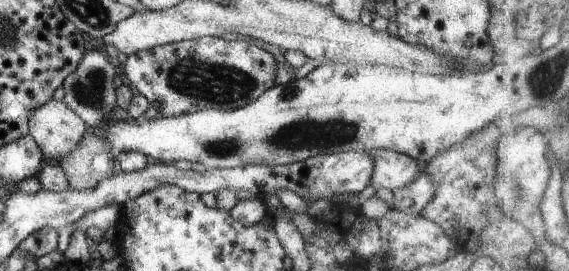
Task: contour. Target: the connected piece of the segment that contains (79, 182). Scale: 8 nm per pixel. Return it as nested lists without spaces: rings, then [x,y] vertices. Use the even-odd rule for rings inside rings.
[[[86,133],[82,142],[59,162],[72,189],[94,190],[101,180],[118,170],[111,145],[104,137]]]

